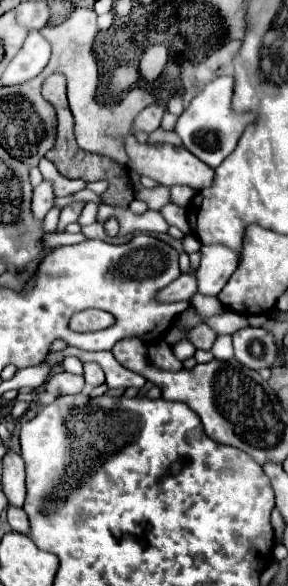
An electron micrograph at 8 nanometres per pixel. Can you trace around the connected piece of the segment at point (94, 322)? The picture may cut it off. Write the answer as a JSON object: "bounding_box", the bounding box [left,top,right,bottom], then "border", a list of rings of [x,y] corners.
{"bounding_box":[69,309,115,333],"border":[[[85,309],[83,315],[75,315],[69,321],[69,327],[73,331],[79,331],[79,333],[101,331],[101,329],[107,329],[111,325],[115,325],[115,317],[107,311],[101,311],[101,309]]]}

